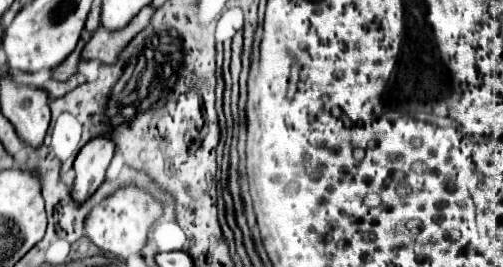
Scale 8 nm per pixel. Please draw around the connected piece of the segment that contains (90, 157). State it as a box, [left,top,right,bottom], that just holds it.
[73,136,115,202]

